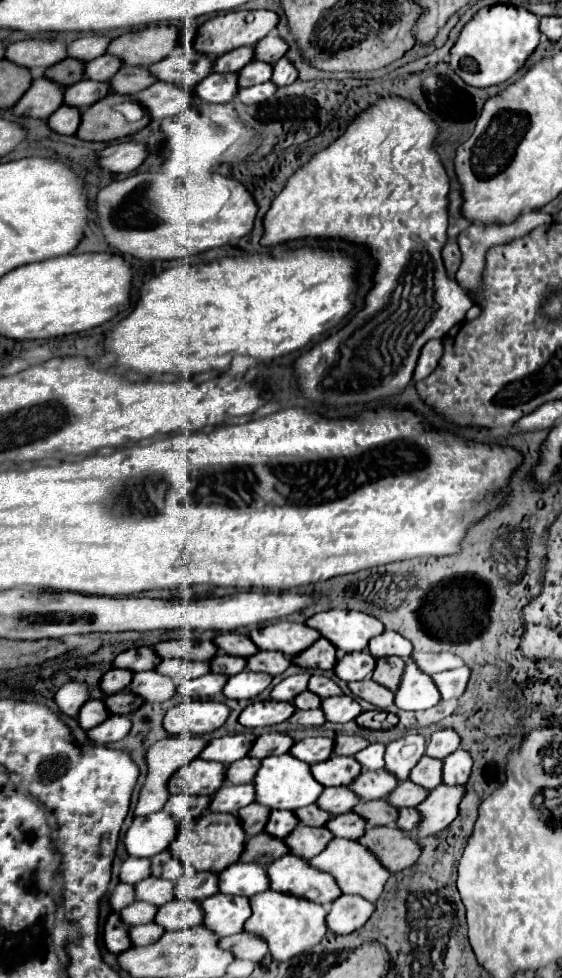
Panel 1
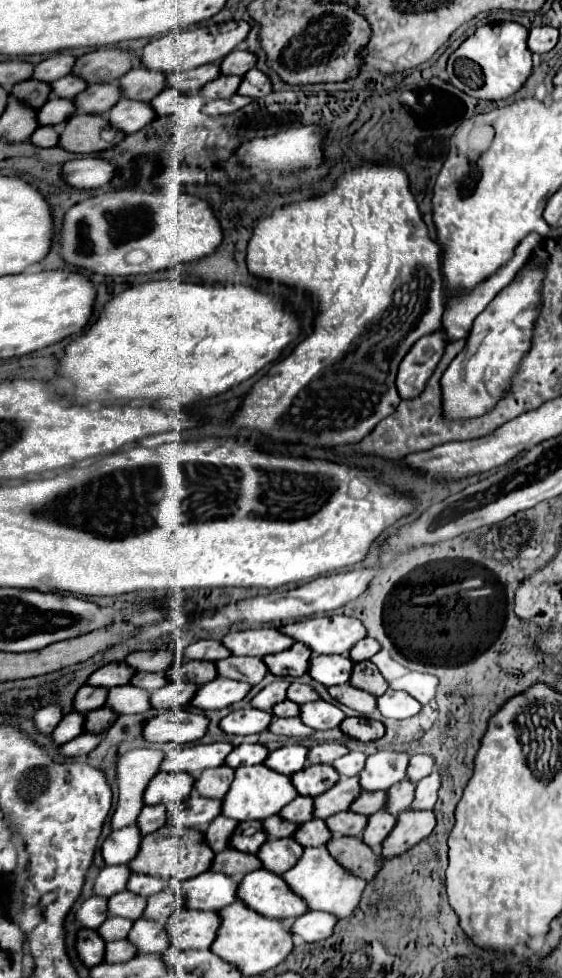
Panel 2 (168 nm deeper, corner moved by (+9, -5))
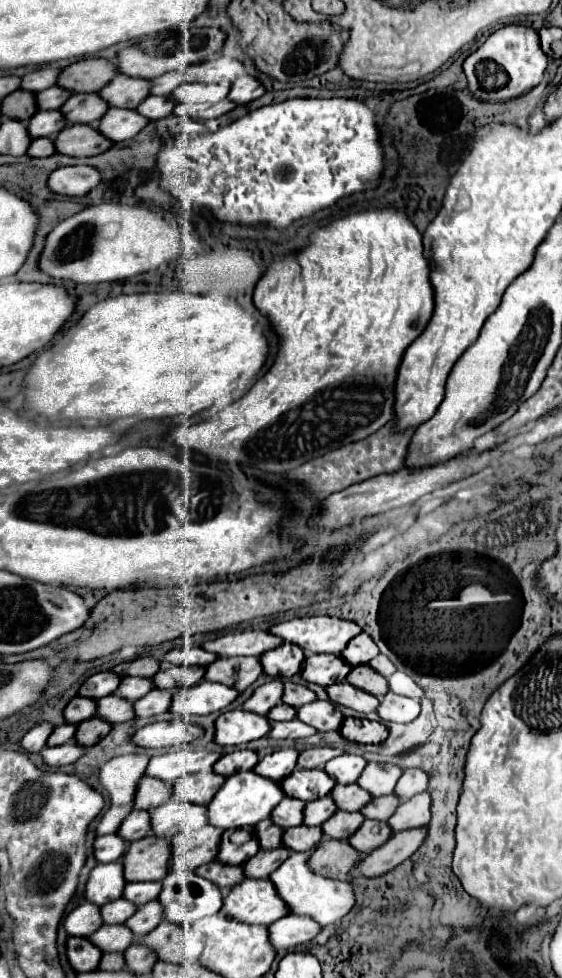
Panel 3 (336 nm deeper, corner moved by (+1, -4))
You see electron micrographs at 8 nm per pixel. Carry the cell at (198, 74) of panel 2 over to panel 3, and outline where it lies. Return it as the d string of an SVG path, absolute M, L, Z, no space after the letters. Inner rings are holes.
M167 72L163 76L157 76L155 80L151 80L151 94L169 96L183 80L183 72Z

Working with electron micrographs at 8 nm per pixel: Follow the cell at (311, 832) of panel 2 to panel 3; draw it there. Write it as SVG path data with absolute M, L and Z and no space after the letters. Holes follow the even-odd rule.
M295 826L295 828L287 828L283 832L281 844L291 852L311 852L313 844L319 842L321 838L323 838L323 834L319 832L319 826L315 826L315 828Z

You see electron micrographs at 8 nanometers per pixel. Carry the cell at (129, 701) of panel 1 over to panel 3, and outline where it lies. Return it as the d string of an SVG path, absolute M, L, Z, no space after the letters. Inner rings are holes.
M87 720L83 724L77 724L77 732L75 732L75 742L81 746L93 746L97 744L103 736L107 736L111 730L111 724L103 724L103 720Z

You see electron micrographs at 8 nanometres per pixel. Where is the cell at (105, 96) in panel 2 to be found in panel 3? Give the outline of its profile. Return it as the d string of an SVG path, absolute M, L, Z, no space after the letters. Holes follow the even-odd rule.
M73 94L61 108L61 114L69 124L89 124L95 126L101 116L109 110L107 102L97 94Z

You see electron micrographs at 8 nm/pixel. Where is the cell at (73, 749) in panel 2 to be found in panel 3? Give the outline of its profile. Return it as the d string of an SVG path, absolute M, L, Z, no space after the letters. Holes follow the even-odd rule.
M73 740L55 748L43 748L41 750L41 758L47 766L65 766L65 764L73 764L81 754L83 754L83 746L75 744Z

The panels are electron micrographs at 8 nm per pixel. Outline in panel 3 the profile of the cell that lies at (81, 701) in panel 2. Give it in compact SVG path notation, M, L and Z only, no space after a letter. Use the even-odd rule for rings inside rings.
M75 696L63 710L67 724L79 724L83 720L89 720L93 714L95 714L95 700L81 696Z

